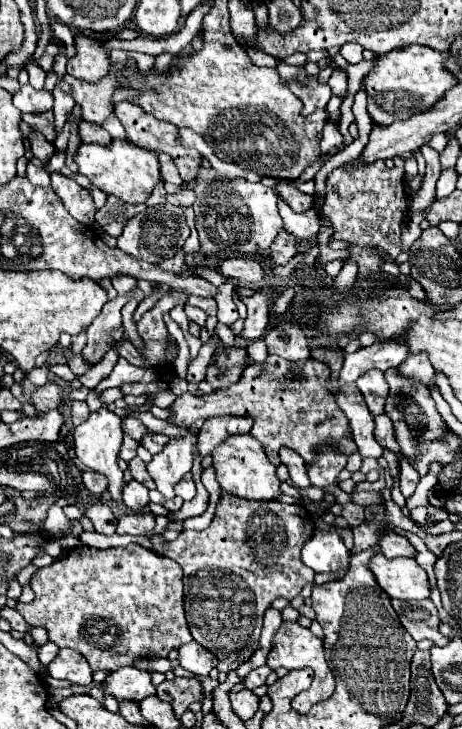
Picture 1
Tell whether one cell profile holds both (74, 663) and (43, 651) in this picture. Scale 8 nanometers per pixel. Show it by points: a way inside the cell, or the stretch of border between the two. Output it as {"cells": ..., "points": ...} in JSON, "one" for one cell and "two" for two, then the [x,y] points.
{"cells":"two","points":[[45,668],[47,668],[48,664],[50,664],[50,662],[52,662],[52,660],[56,657],[59,647]]}

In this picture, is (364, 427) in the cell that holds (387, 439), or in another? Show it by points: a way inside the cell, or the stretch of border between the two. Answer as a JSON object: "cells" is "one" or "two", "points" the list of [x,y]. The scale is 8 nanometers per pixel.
{"cells":"two","points":[[375,417],[375,437],[376,440],[380,443],[380,446],[382,446],[382,448],[384,449]]}

